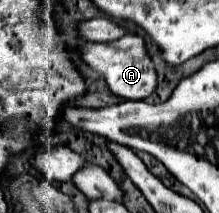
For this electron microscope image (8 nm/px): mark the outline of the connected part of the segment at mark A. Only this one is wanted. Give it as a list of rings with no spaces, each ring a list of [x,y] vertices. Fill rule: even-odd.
[[[126,35],[112,43],[86,43],[82,47],[82,59],[96,69],[106,79],[110,91],[122,99],[146,99],[156,91],[158,73],[148,57],[146,41],[138,35]]]

